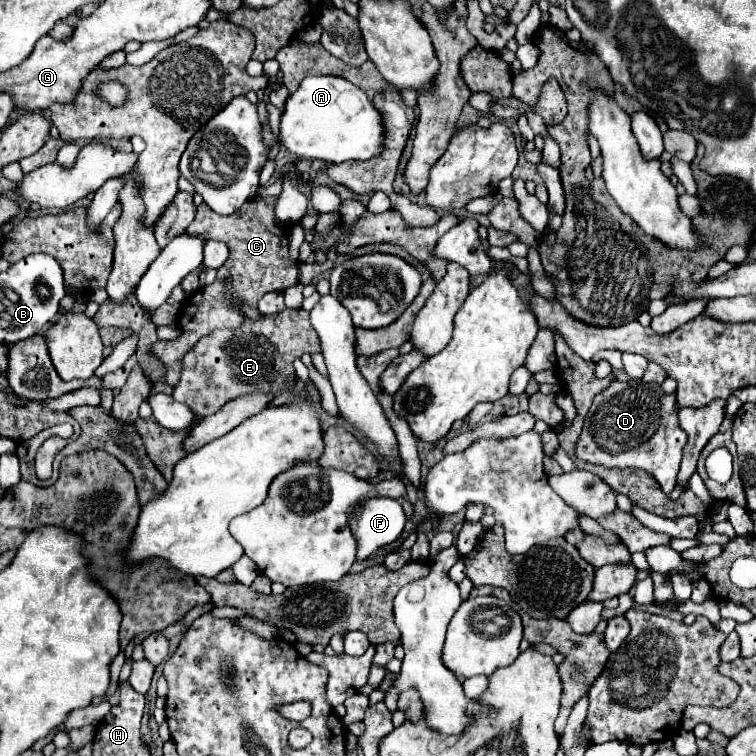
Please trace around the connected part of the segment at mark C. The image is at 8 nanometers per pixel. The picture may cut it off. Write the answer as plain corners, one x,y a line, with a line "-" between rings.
275,197
253,199
227,217
215,215
215,211
211,211
205,203
197,207
197,217
189,225
187,233
203,237
205,240
225,241
229,245
229,259
217,271
217,279
211,285
203,287
201,291
195,291
183,303
179,311
179,325
183,329
183,335
175,341
157,341
149,349
149,353
159,357
159,361
165,365
163,381
169,383
171,387
179,383
181,359
195,345
195,341
199,341
213,329
235,329
241,325
243,315
235,309
237,301
247,301
249,305
255,307
265,293
285,291
287,287
299,283
297,261
291,259
287,249
287,229
277,225
273,205

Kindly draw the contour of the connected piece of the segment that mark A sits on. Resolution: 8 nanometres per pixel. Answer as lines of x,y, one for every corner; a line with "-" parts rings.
315,75
305,77
299,83
299,89
289,95
285,103
285,111
281,115
281,141
283,145
301,159
323,159
329,163
343,163
343,161
369,161
383,153
385,147
385,125
381,113
369,101
369,97
355,87
351,81
335,75

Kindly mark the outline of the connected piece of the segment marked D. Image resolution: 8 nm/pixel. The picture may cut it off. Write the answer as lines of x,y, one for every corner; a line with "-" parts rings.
643,379
611,381
599,395
585,417
577,457
605,467
639,467
649,471
665,493
671,493
677,483
681,451
685,447
685,431
679,427
675,393
663,393
661,385
645,383

